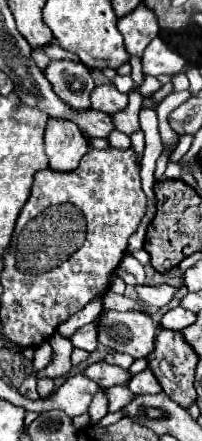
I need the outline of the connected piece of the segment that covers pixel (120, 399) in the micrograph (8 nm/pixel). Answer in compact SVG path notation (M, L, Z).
M113 386L111 390L107 390L107 398L109 398L109 412L117 412L123 406L127 406L135 394L131 394L131 390L127 386Z

